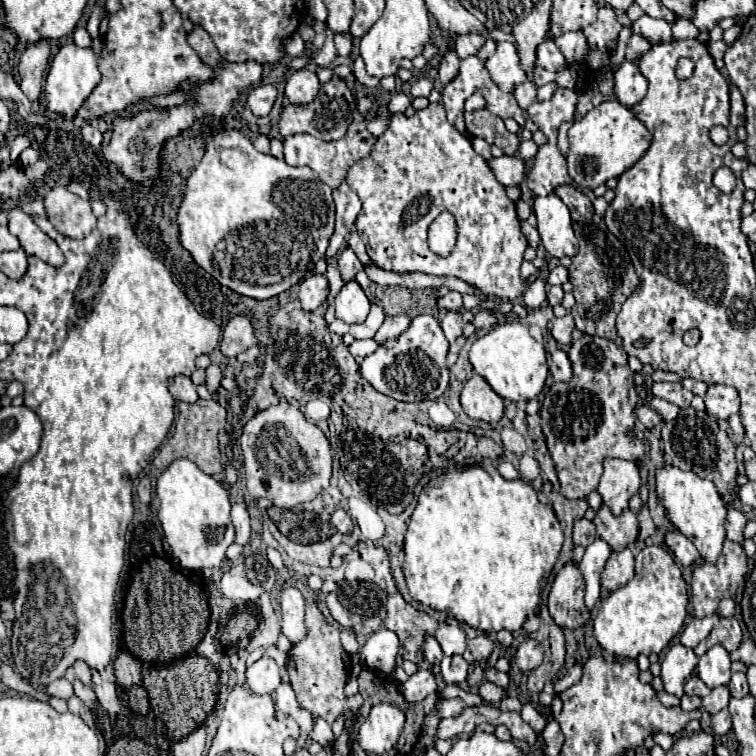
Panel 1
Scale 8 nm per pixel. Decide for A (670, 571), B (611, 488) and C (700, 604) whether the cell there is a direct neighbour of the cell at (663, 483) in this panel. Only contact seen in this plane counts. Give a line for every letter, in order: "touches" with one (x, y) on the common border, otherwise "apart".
A: apart
B: apart
C: touches (717, 558)

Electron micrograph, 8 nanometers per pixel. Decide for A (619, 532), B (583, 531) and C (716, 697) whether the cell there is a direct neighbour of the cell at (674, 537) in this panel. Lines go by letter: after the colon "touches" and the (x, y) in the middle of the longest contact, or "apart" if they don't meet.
A: apart
B: apart
C: apart

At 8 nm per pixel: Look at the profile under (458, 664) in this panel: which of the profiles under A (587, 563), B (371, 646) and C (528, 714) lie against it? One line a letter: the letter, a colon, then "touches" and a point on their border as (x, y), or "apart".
A: apart
B: apart
C: apart

